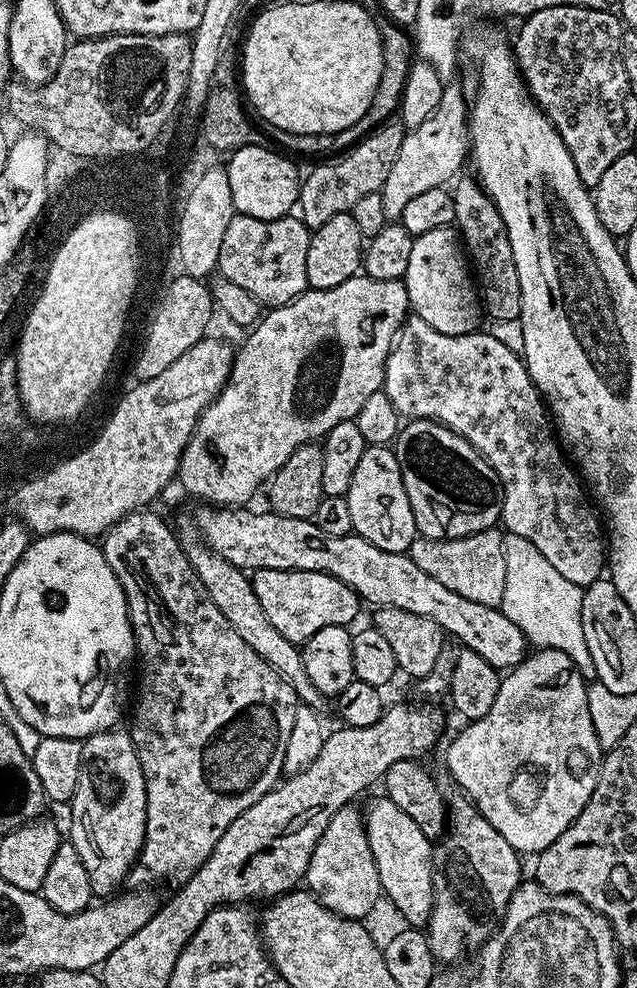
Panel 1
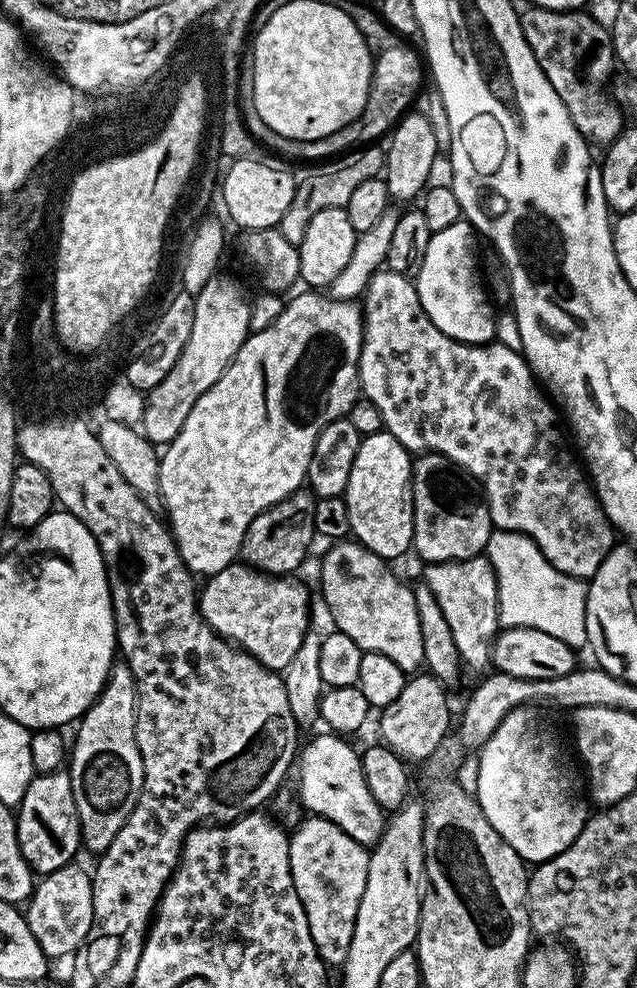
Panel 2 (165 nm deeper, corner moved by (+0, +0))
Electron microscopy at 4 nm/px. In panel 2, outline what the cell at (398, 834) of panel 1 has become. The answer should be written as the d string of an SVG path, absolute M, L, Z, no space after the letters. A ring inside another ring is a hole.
M340 734L316 736L308 745L298 752L298 767L296 776L300 781L296 788L300 791L299 803L309 809L311 815L320 816L323 820L334 822L354 842L365 846L375 846L384 833L386 813L374 802L374 794L370 794L370 786L366 786L366 778L360 761L361 753L355 752ZM300 764L300 769L299 768Z

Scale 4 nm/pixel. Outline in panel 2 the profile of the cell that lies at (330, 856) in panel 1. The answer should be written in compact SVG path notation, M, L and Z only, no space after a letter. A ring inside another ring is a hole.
M314 815L307 819L295 825L296 833L291 833L288 842L290 874L306 910L310 938L314 938L318 954L325 965L340 966L350 950L350 938L354 938L354 918L358 918L358 902L362 902L362 890L366 890L370 852L334 822Z

